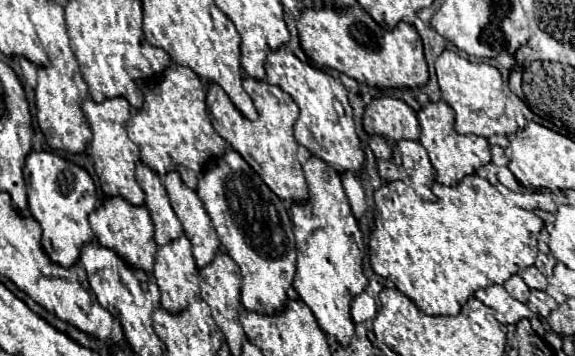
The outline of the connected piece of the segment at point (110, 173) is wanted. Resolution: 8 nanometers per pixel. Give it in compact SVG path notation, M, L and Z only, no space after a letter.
M113 98L105 102L93 102L85 100L83 102L83 114L91 126L93 138L86 149L86 153L93 158L95 172L101 182L101 190L107 196L123 196L135 206L143 204L143 190L135 180L135 162L139 160L139 146L133 144L127 136L125 122L129 118L129 102L123 98Z

